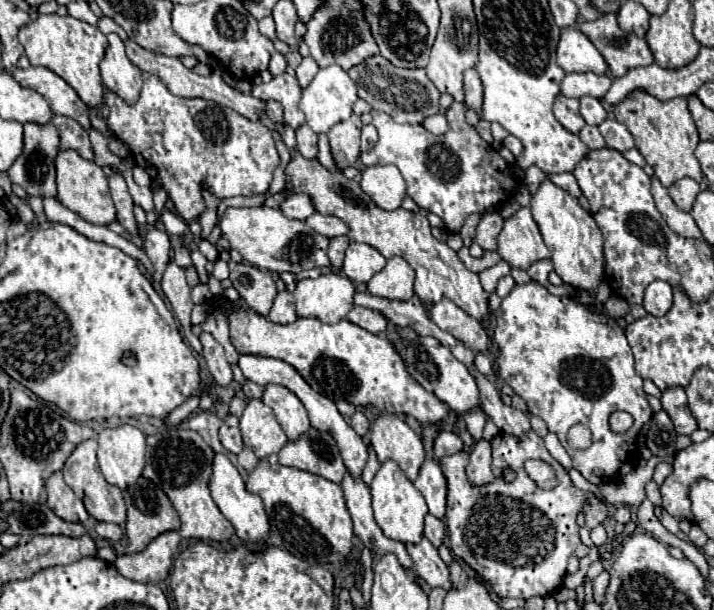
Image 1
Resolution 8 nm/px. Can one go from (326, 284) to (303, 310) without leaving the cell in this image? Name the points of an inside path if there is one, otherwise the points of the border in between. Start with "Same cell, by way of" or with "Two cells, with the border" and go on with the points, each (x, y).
Same cell, by way of (312, 299)

